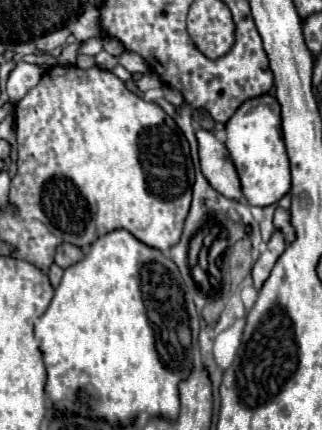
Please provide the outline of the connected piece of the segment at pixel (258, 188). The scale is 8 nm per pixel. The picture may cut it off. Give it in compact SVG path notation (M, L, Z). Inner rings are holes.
M260 95L244 101L226 123L226 147L238 169L242 193L250 205L266 207L278 203L290 191L290 163L280 131L280 105L272 95Z

